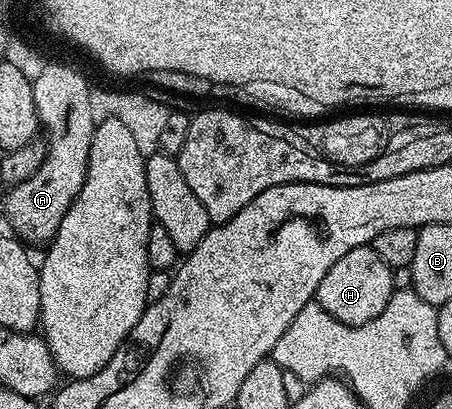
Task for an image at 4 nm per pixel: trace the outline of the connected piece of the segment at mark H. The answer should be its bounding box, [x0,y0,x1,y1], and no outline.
[315,246,394,326]

